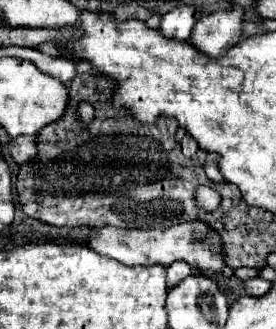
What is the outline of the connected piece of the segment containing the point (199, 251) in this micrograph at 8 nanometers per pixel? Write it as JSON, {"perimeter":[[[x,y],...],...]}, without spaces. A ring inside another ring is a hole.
{"perimeter":[[[180,223],[164,229],[120,229],[112,225],[90,229],[88,239],[84,241],[92,251],[106,255],[126,267],[134,265],[172,265],[178,259],[188,261],[200,269],[220,271],[224,267],[222,245],[216,231],[208,229],[204,223]]]}

